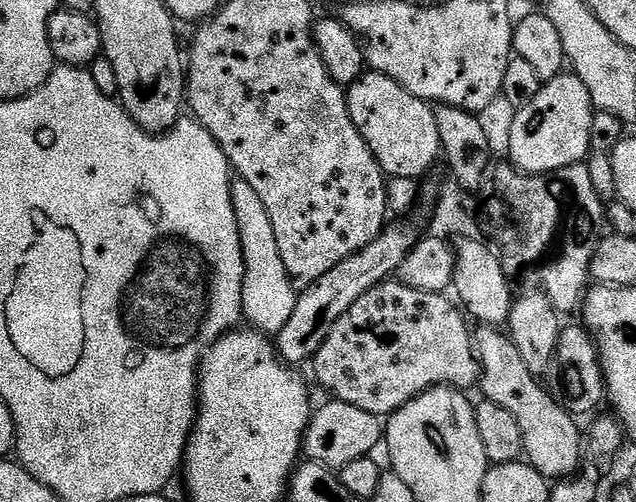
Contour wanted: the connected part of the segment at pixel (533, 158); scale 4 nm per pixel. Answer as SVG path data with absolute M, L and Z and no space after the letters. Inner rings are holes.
M563 72L552 81L545 83L537 96L517 111L514 123L510 126L510 158L509 161L523 174L547 175L566 166L581 163L591 153L590 133L595 116L594 105L588 96L588 88L573 72Z

